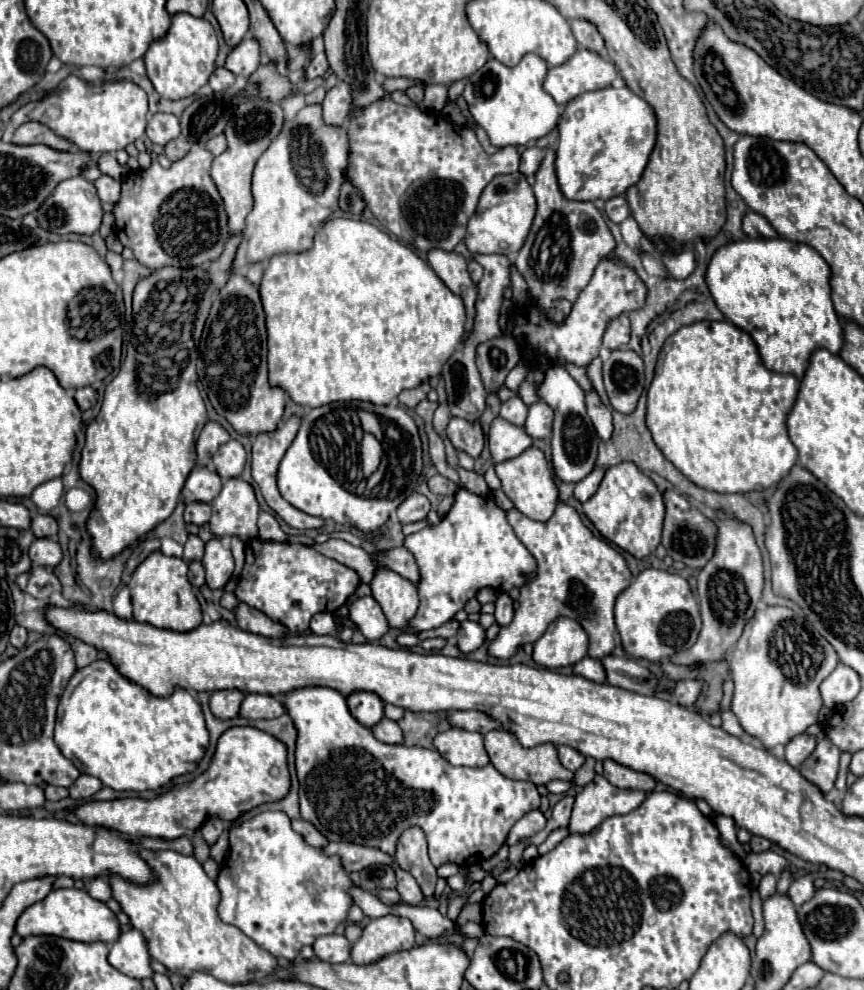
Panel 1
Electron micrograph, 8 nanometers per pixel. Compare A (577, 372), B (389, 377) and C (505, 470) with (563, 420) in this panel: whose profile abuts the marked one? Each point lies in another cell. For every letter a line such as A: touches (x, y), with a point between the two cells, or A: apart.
A: touches (573, 378)
B: apart
C: touches (552, 470)

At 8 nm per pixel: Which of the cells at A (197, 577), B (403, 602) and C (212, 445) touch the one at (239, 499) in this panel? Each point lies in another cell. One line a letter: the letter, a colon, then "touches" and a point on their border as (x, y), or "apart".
A: apart
B: apart
C: apart

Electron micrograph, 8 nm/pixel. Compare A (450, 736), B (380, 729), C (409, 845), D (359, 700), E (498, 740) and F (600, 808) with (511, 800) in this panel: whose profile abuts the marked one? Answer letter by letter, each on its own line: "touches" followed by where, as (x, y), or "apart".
A: touches (458, 765)
B: touches (383, 741)
C: touches (426, 844)
D: touches (355, 717)
E: touches (510, 777)
F: apart

